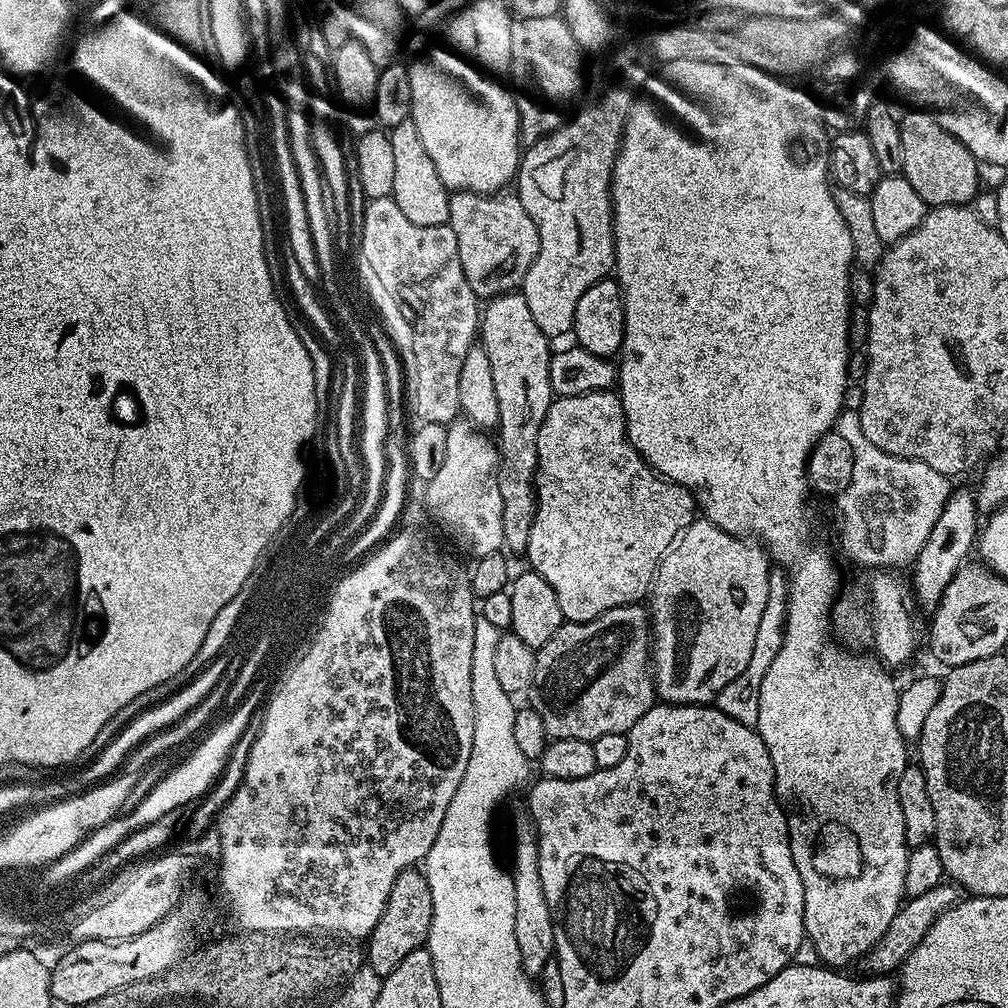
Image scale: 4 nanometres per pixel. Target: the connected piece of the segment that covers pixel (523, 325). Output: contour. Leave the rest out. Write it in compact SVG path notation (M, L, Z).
M508 292L505 296L493 296L483 305L478 329L478 340L490 358L490 371L494 377L494 394L498 398L498 418L500 419L500 423L498 425L498 431L495 433L497 436L494 436L494 443L497 452L500 453L500 461L498 462L498 490L502 494L502 538L504 539L504 548L509 553L520 552L520 554L524 554L527 553L528 543L530 542L530 526L534 526L534 518L536 517L535 483L536 467L538 466L538 430L542 430L542 422L546 418L546 410L550 410L554 399L554 393L550 386L550 358L552 357L553 349L551 347L548 348L550 338L546 334L542 334L542 330L538 330L538 322L534 322L533 316L530 315L530 306L526 306L523 295L516 292Z

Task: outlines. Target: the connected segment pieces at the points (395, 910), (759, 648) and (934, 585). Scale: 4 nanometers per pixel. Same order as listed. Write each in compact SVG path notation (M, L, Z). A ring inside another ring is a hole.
M411 868L403 871L391 887L390 898L384 907L382 918L367 939L370 954L370 968L383 978L389 976L398 963L410 954L411 950L423 947L427 941L429 922L432 920L433 904L430 898L429 884L423 873Z
M769 571L770 594L766 598L766 610L762 610L762 619L758 622L758 631L754 637L754 650L750 653L750 662L746 662L746 670L722 686L722 690L714 701L715 708L722 714L734 718L734 722L742 722L754 726L758 722L758 698L762 690L762 678L766 678L766 670L770 670L770 662L778 658L778 650L784 645L785 624L788 618L788 578L783 571Z
M953 487L946 498L946 506L942 506L942 514L938 514L938 522L934 522L934 530L930 530L930 538L926 538L926 546L916 556L911 565L912 581L910 587L914 604L921 613L931 614L942 602L942 594L946 586L954 578L960 568L965 567L972 547L977 547L978 533L982 528L981 512L976 508L976 492L971 488Z

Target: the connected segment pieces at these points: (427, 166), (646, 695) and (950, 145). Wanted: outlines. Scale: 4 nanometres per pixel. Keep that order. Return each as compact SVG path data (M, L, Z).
M411 122L399 124L390 130L394 146L394 190L391 198L400 204L402 214L418 226L438 226L448 219L449 189L443 187L438 170L430 162L430 154L422 146L422 138Z
M639 603L606 610L590 622L561 624L550 642L535 649L536 669L530 689L530 706L542 718L542 726L546 726L549 737L552 740L578 738L594 741L602 738L602 734L627 734L634 722L638 722L638 718L642 718L642 714L646 714L646 710L658 700L650 671L651 650L650 616Z
M922 110L912 112L912 114L899 117L902 134L902 175L906 178L906 182L910 182L910 186L914 186L914 191L918 193L918 198L922 198L925 205L932 208L955 204L971 205L982 188L980 185L981 165L974 158L974 154L970 154L970 150L962 146L962 142L958 142L949 132L942 130L942 126L931 113Z

